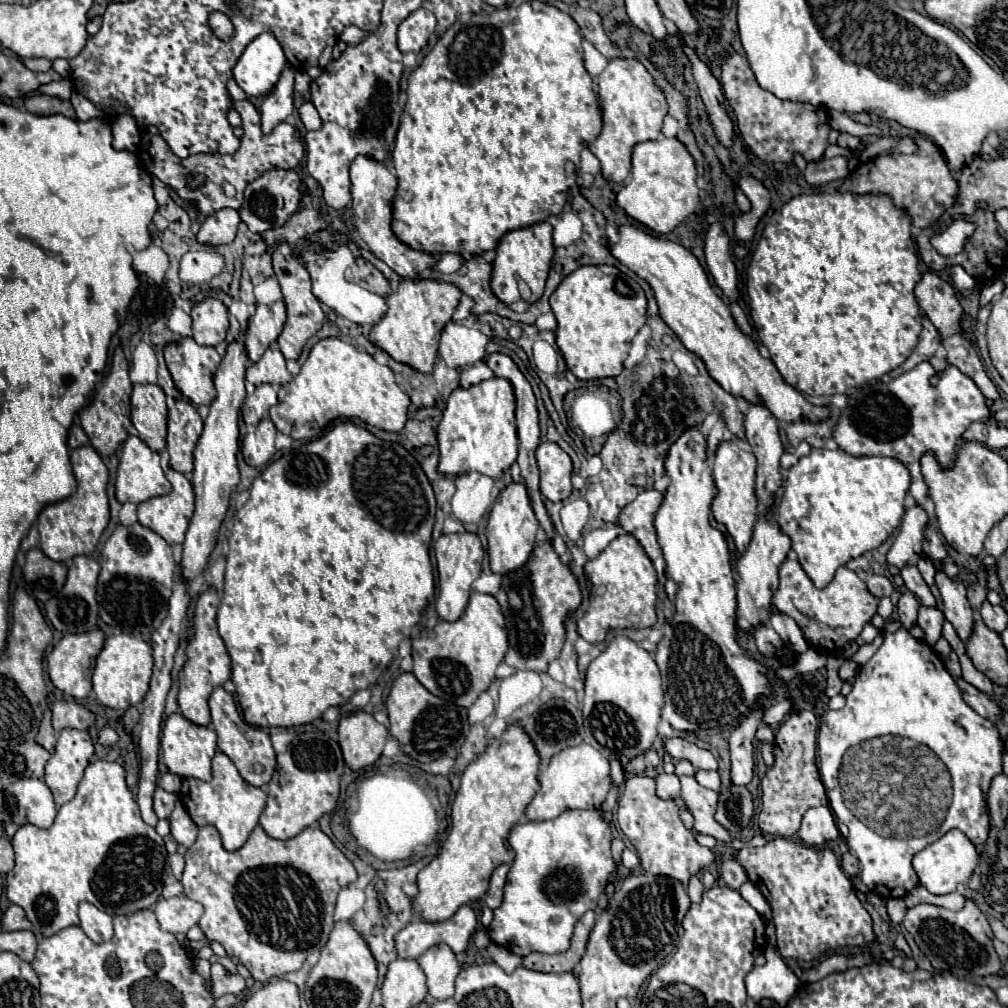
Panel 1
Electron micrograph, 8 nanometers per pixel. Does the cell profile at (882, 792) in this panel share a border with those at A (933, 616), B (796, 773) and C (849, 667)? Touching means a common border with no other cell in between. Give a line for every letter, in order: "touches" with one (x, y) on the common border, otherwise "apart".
A: touches (927, 643)
B: touches (817, 762)
C: touches (858, 670)

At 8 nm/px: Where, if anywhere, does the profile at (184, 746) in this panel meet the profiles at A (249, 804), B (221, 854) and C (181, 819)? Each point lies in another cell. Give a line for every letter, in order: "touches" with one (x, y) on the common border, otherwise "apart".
A: touches (203, 779)
B: apart
C: apart

